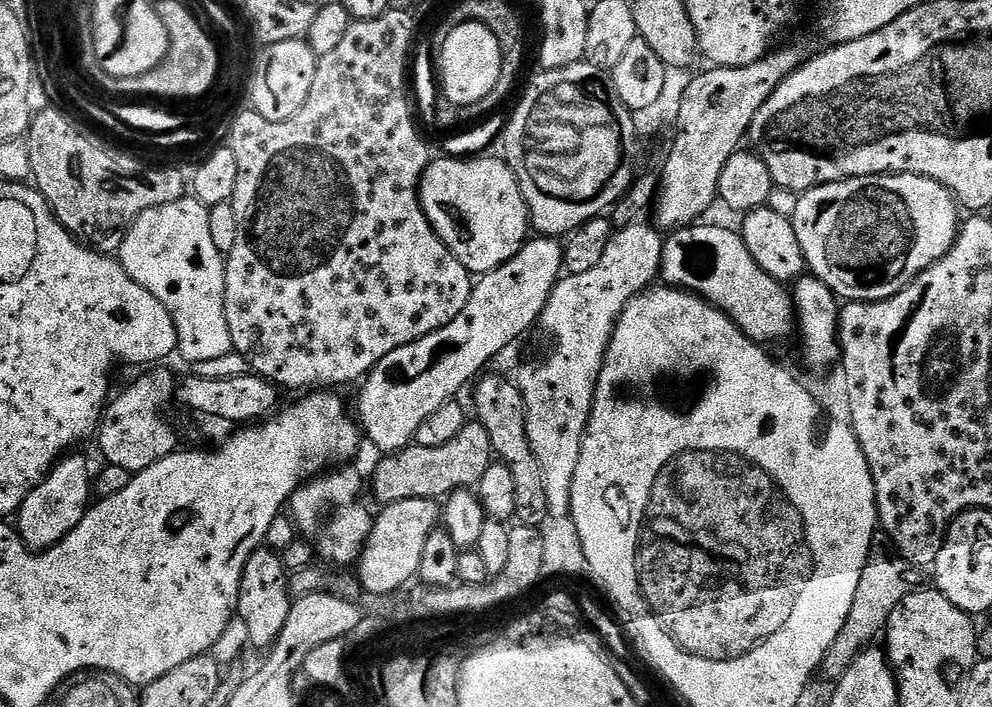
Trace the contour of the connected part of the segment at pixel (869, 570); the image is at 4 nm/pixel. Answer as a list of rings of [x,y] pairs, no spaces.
[[[883,539],[872,541],[872,553],[866,558],[866,566],[862,566],[862,578],[858,581],[858,594],[854,594],[854,606],[850,606],[850,614],[846,618],[846,626],[838,630],[838,638],[834,638],[834,646],[826,650],[822,658],[818,672],[825,676],[829,682],[835,682],[850,670],[854,658],[863,654],[864,649],[873,643],[876,635],[885,631],[888,616],[911,592],[921,591],[921,569],[909,560],[903,560],[899,554],[890,550],[889,545]]]

